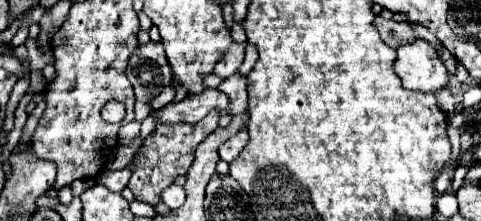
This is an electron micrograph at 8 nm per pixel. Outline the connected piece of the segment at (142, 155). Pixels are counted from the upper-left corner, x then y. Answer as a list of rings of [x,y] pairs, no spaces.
[[[210,112],[210,116],[206,116],[204,120],[200,120],[198,124],[178,124],[178,126],[156,126],[156,130],[144,138],[142,146],[136,152],[136,160],[132,166],[132,176],[130,176],[130,184],[128,188],[134,192],[136,200],[140,202],[148,202],[148,204],[156,204],[160,202],[160,194],[164,188],[168,188],[170,184],[174,184],[176,176],[186,174],[190,164],[194,162],[194,152],[196,146],[218,128],[218,118],[220,112]]]

